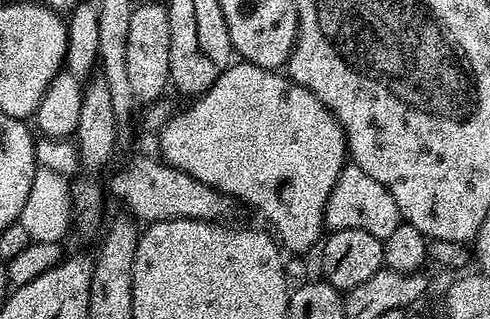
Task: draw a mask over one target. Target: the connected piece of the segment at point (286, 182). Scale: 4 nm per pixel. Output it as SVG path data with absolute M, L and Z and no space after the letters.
M240 60L222 72L215 84L193 102L196 103L189 110L173 113L159 131L159 157L168 165L202 180L202 184L210 184L237 203L245 202L260 210L285 251L300 254L316 241L317 245L326 230L324 209L328 197L345 168L348 154L344 129L324 107L322 100L283 73Z

